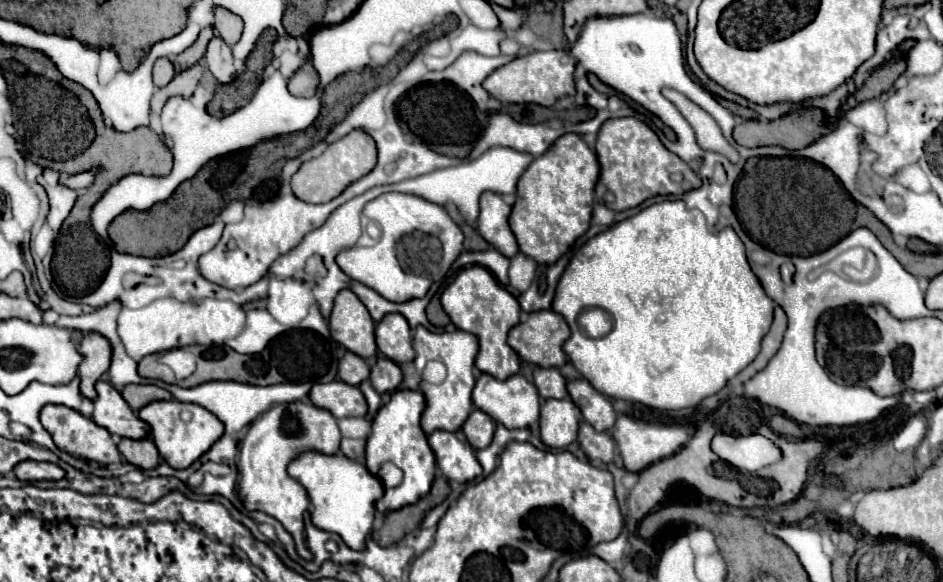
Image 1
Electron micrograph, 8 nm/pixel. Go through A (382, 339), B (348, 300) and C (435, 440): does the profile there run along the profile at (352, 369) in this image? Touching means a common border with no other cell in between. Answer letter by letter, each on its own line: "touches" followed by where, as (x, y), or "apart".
A: apart
B: touches (357, 354)
C: apart

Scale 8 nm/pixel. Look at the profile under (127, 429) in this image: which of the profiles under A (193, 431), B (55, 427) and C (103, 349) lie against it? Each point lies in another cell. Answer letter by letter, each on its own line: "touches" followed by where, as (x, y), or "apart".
A: touches (145, 423)
B: touches (101, 425)
C: touches (95, 388)

